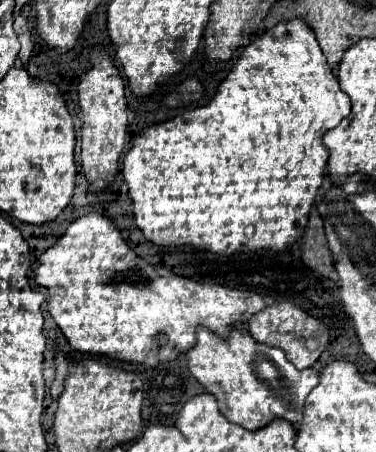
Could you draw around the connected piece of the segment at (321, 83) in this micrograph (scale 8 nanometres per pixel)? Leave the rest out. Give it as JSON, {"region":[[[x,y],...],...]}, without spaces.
{"region":[[[301,17],[279,21],[275,27],[263,31],[261,35],[257,35],[255,41],[251,41],[247,47],[241,49],[241,55],[237,57],[229,75],[219,83],[213,99],[207,105],[199,109],[189,109],[183,115],[177,115],[163,123],[149,125],[147,129],[135,135],[131,149],[125,153],[125,159],[123,159],[123,179],[129,185],[129,195],[133,199],[133,215],[135,215],[137,227],[143,231],[147,241],[153,241],[163,247],[193,245],[193,247],[207,249],[213,253],[223,253],[223,255],[231,255],[235,251],[257,251],[257,249],[281,251],[289,247],[301,237],[307,223],[309,209],[315,201],[317,189],[321,187],[321,181],[325,175],[325,163],[327,163],[329,151],[323,145],[323,135],[325,131],[337,127],[349,113],[351,113],[351,103],[347,95],[341,91],[335,73],[327,65],[327,59],[315,39],[313,29]]]}

